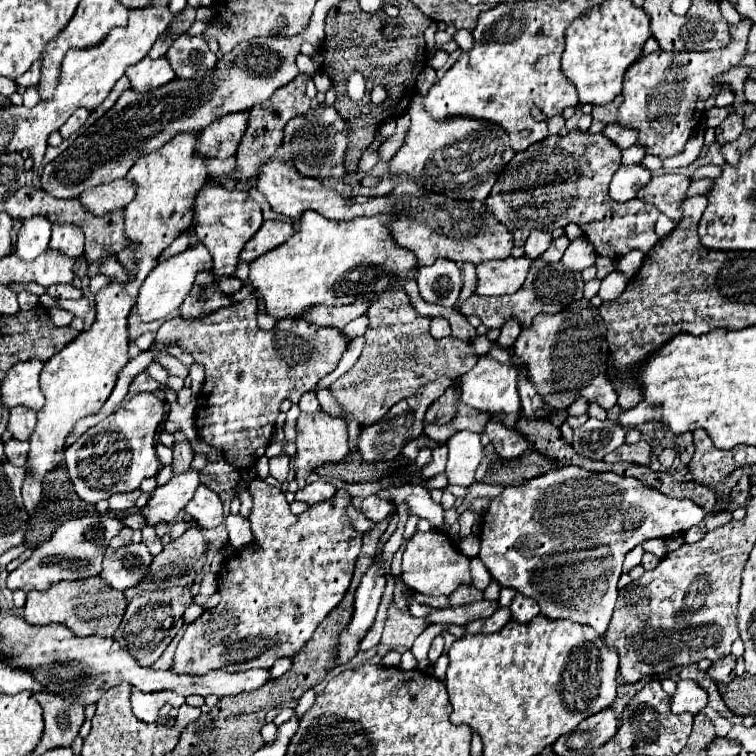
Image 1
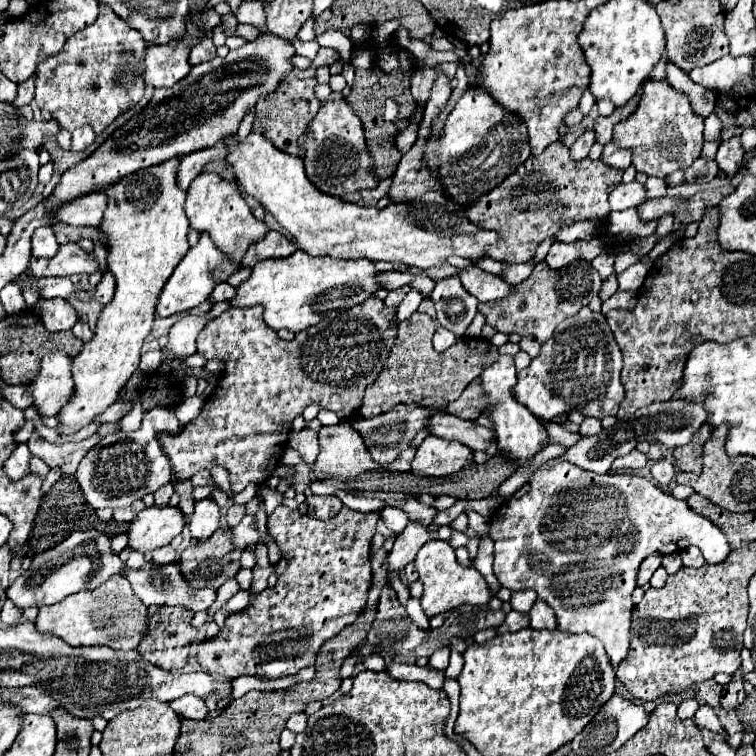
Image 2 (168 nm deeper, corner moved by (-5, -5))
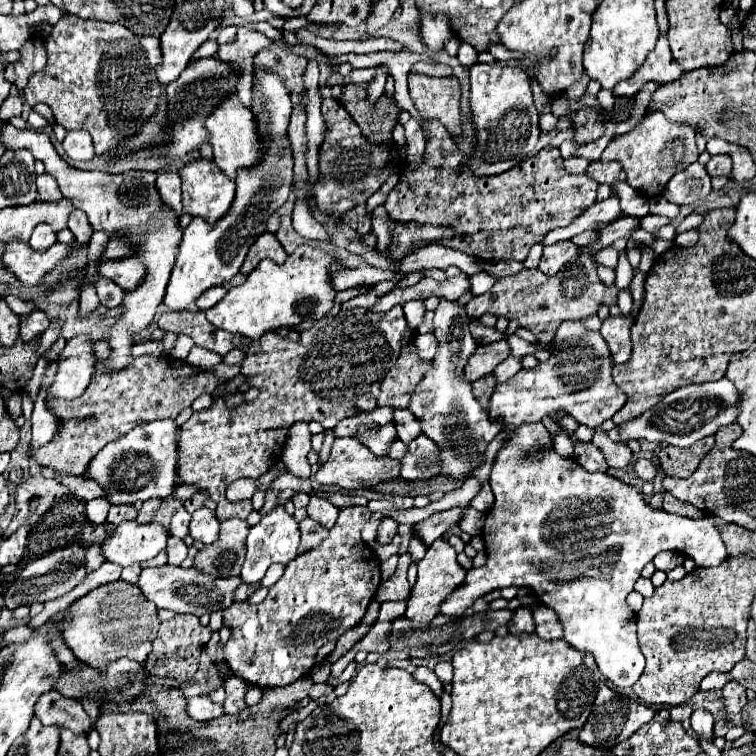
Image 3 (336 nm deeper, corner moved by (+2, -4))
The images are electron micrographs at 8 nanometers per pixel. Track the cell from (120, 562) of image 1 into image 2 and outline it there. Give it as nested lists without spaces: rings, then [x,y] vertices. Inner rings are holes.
[[[151,564],[139,570],[127,570],[123,576],[129,580],[135,596],[147,606],[169,604],[199,612],[207,610],[215,600],[213,588],[187,588],[187,582],[179,576],[175,564]]]

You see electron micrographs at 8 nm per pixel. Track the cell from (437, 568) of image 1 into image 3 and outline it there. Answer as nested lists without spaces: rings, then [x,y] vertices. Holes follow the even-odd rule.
[[[436,539],[430,549],[426,551],[426,557],[418,561],[418,579],[416,585],[412,587],[412,595],[408,599],[408,609],[406,617],[412,621],[430,621],[436,617],[436,607],[440,607],[440,601],[446,599],[458,583],[464,581],[466,569],[462,569],[456,561],[456,551],[446,539]]]

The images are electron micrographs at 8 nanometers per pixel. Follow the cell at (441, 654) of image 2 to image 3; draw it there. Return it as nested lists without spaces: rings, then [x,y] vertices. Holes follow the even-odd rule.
[[[446,661],[438,663],[438,665],[436,665],[436,669],[434,669],[434,673],[436,673],[436,677],[438,677],[444,685],[448,685],[448,683],[452,681],[452,665],[450,665],[450,663],[446,663]]]

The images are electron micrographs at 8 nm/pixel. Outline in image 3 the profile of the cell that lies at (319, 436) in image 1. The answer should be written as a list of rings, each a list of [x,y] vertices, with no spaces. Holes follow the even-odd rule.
[[[334,439],[330,459],[320,465],[316,473],[316,481],[320,485],[336,485],[340,489],[372,489],[378,483],[396,479],[400,475],[400,461],[390,457],[376,457],[366,445],[362,445],[358,439]]]

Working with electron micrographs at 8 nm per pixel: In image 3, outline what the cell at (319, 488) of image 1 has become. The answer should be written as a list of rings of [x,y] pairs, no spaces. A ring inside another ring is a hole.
[[[310,495],[310,503],[308,503],[308,517],[312,517],[314,521],[318,521],[322,527],[332,529],[336,525],[338,519],[338,507],[332,505],[328,499]]]

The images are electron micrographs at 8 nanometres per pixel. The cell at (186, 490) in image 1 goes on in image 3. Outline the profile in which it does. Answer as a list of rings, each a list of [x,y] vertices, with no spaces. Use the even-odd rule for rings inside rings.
[[[124,521],[102,543],[102,555],[110,563],[128,567],[156,557],[166,547],[166,539],[168,533],[158,523],[140,525],[136,521]]]

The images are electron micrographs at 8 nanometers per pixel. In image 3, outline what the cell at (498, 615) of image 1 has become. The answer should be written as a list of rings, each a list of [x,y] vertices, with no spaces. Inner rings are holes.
[[[526,607],[516,609],[516,611],[514,611],[514,619],[508,623],[508,629],[510,629],[510,633],[514,633],[514,635],[524,633],[524,631],[526,631],[526,633],[532,633],[534,627],[536,627],[536,623],[534,623],[534,619],[532,619],[532,611],[526,609]]]

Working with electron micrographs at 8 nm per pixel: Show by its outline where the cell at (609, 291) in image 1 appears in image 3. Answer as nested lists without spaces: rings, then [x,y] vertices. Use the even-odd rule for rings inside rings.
[[[626,251],[620,253],[618,257],[618,267],[616,267],[616,287],[622,291],[622,289],[628,289],[630,287],[630,281],[634,277],[634,271],[628,263],[628,257],[626,257]]]

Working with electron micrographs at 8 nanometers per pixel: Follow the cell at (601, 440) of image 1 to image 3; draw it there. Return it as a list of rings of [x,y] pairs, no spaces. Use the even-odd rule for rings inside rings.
[[[726,377],[704,385],[688,385],[666,395],[652,411],[646,411],[646,415],[640,415],[634,421],[620,425],[620,433],[624,441],[646,439],[646,441],[666,441],[676,447],[690,447],[692,443],[708,435],[714,435],[718,429],[736,423],[738,405],[740,405],[740,393]]]

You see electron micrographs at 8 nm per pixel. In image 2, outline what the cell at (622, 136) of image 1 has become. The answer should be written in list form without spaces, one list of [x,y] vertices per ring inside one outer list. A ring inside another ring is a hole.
[[[613,140],[603,148],[601,160],[617,170],[627,170],[631,164],[631,150],[629,148],[621,148],[617,146]]]

